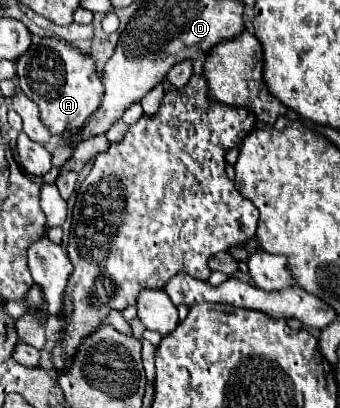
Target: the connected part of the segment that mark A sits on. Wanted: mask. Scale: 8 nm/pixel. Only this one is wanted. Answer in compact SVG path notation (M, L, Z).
M33 36L31 50L17 60L17 78L19 88L39 106L43 124L55 136L63 136L65 132L73 134L81 128L103 98L103 84L97 76L95 62L77 48L55 38Z

